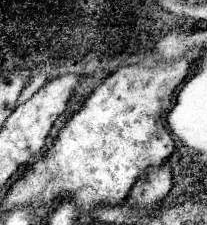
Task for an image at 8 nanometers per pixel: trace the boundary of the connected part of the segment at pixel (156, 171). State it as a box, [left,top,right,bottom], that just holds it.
[128,162,172,206]

